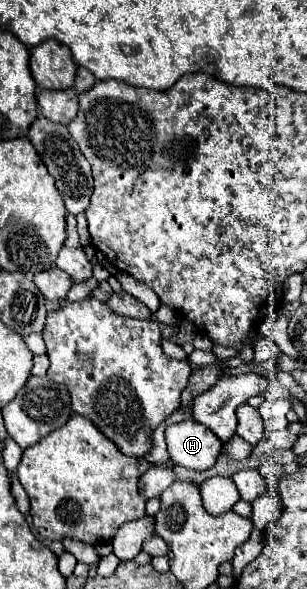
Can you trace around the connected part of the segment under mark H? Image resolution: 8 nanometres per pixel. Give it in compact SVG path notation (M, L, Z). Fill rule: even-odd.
M183 420L167 426L165 442L173 464L191 470L211 468L223 446L223 442L207 426L195 420Z

